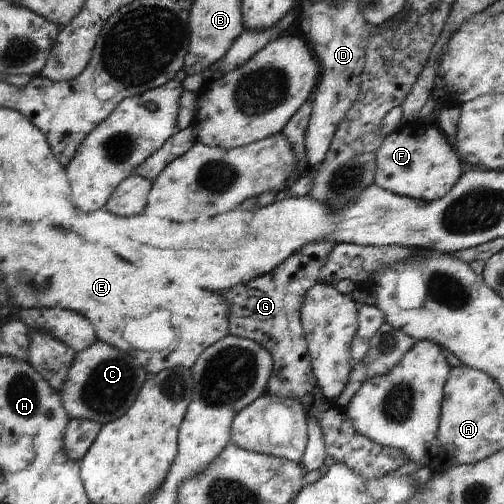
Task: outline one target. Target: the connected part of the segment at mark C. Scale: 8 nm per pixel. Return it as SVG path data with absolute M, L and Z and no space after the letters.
M98 340L76 354L57 396L70 419L90 420L102 426L126 414L147 378L148 374L130 354Z

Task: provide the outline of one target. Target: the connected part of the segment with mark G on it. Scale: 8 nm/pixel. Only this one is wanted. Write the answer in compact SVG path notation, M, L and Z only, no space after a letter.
M327 241L309 243L269 274L222 290L219 294L228 306L229 335L254 340L273 357L274 369L267 391L278 397L290 397L301 402L307 418L312 417L318 422L326 453L332 456L336 463L343 463L364 479L379 478L403 466L406 463L405 456L393 447L381 446L359 434L344 409L327 406L328 402L324 402L323 394L314 382L311 357L301 326L299 311L303 299L307 291L320 281L321 267L334 245Z

